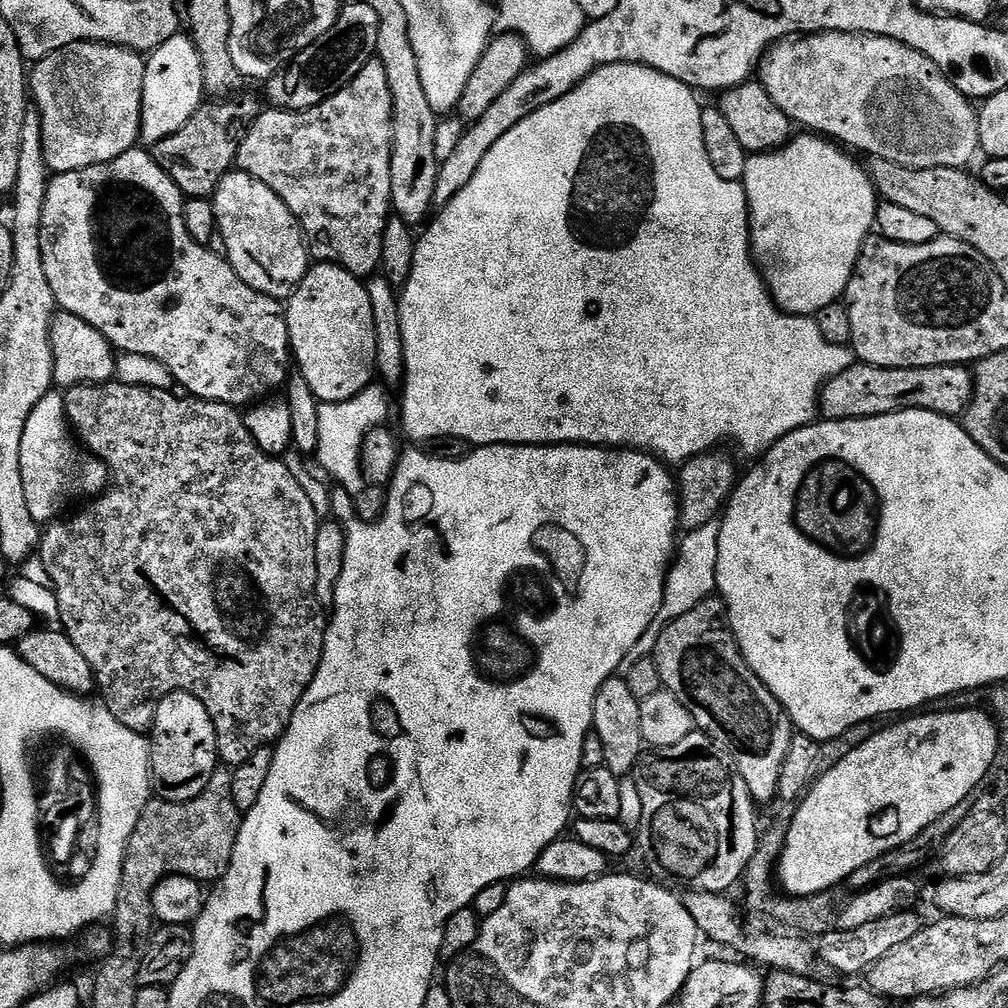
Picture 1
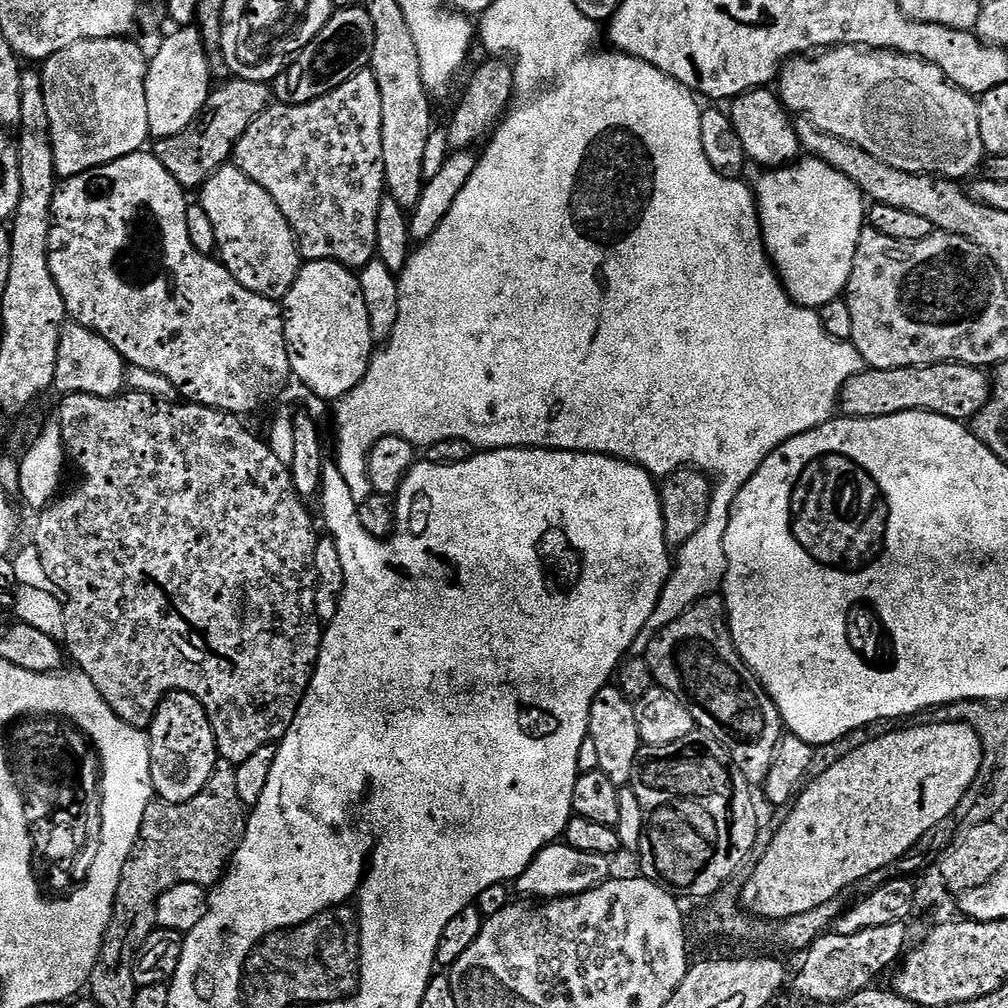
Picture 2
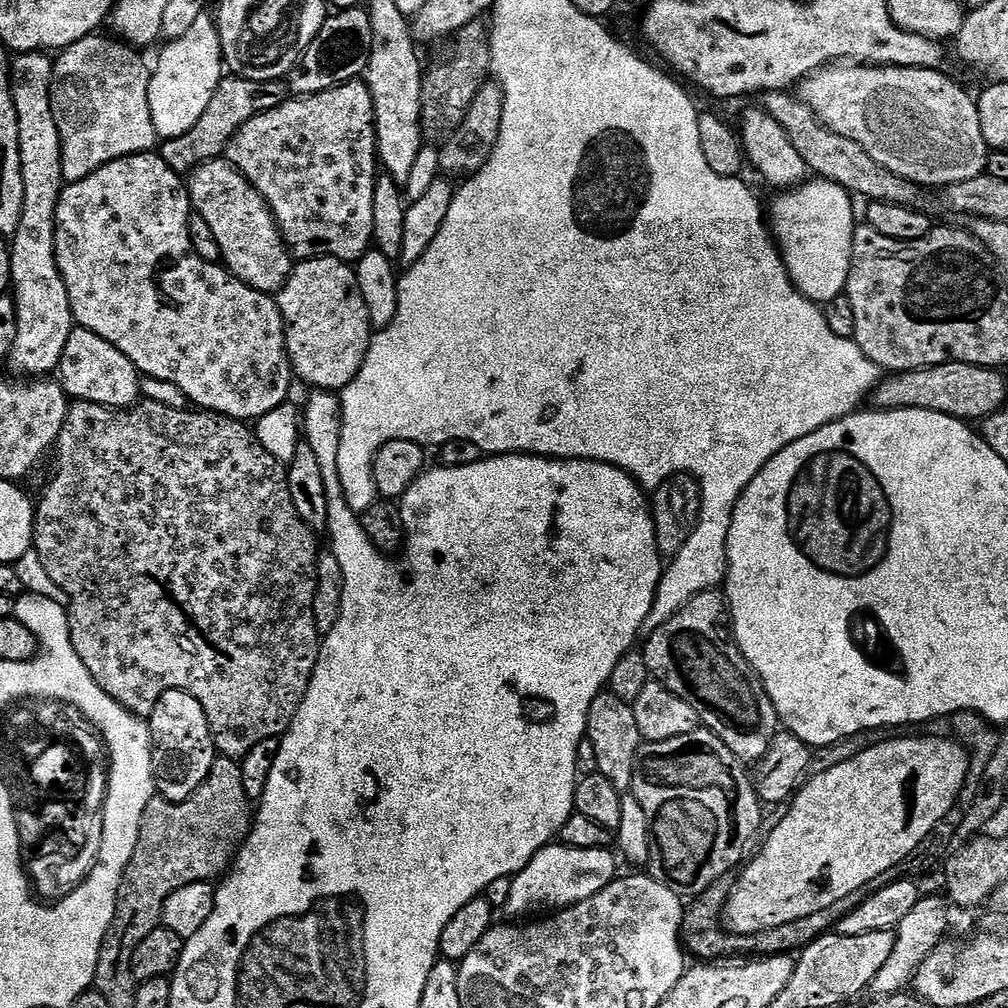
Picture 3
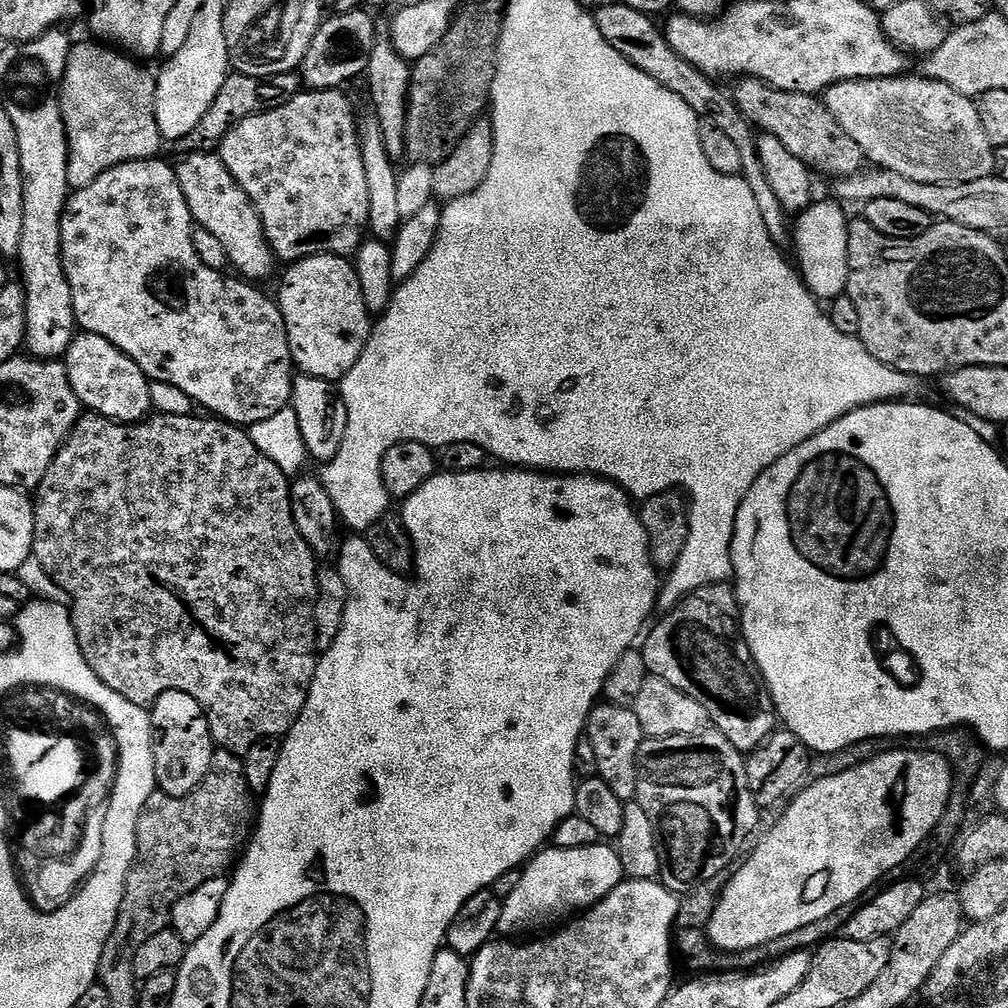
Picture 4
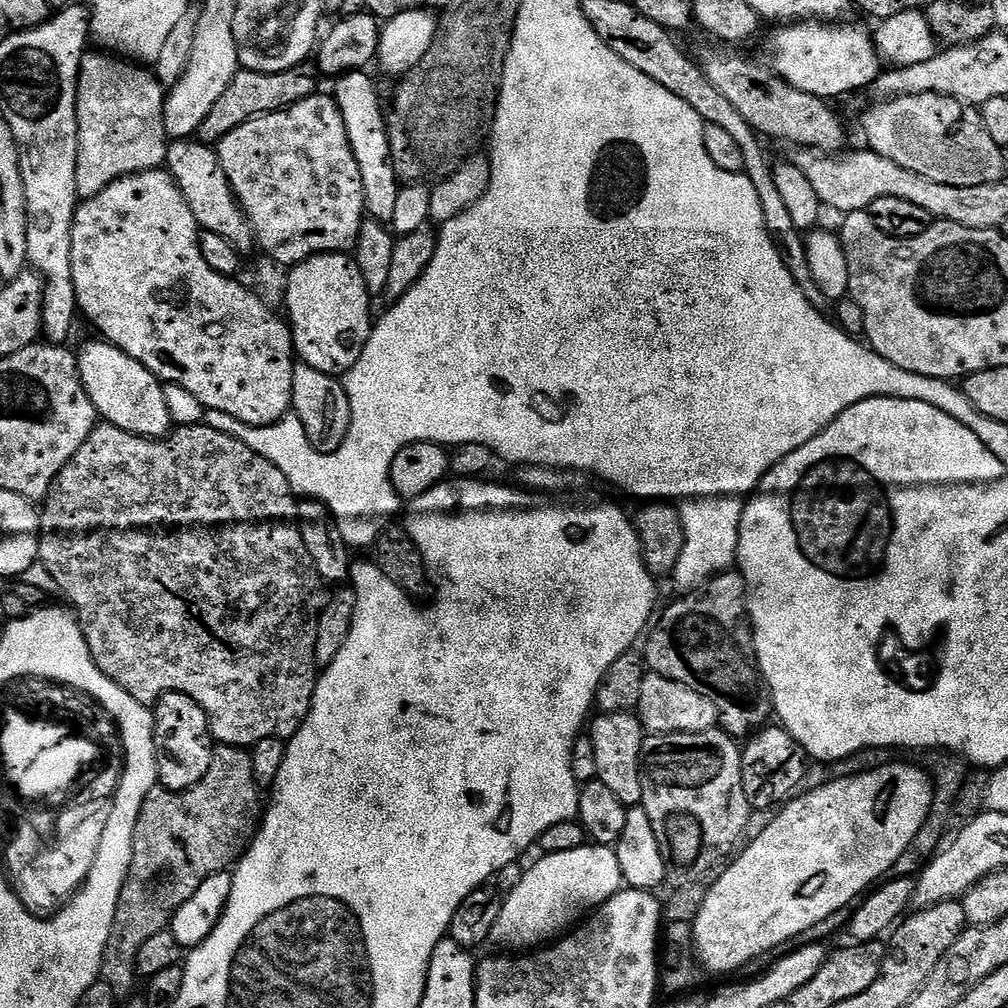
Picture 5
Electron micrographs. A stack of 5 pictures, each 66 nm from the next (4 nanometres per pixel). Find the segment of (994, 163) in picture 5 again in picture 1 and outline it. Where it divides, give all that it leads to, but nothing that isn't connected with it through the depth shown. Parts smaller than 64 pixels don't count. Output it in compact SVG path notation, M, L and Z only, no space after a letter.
M813 32L801 35L799 38L777 40L764 53L764 58L760 62L758 83L764 87L766 94L770 94L770 98L774 98L778 110L782 110L782 114L791 118L793 125L800 127L801 124L804 127L801 129L807 130L809 133L831 138L849 149L857 148L857 150L852 150L857 153L865 152L865 157L868 158L894 162L903 168L917 168L918 170L930 170L931 168L967 169L968 163L980 152L980 117L973 101L963 96L944 77L942 70L938 70L938 66L934 66L934 62L930 62L930 58L926 58L926 54L918 54L918 50L885 36L863 36L861 32Z

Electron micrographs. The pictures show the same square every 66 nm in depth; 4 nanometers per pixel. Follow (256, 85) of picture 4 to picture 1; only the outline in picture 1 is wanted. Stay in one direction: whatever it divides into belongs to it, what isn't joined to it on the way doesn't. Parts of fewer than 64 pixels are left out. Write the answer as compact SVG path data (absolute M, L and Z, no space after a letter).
M243 96L216 98L201 104L182 130L151 145L154 162L174 178L174 186L178 186L185 197L211 197L225 174L233 171L240 144L246 138L252 121L257 120L262 111L262 105L254 97Z

